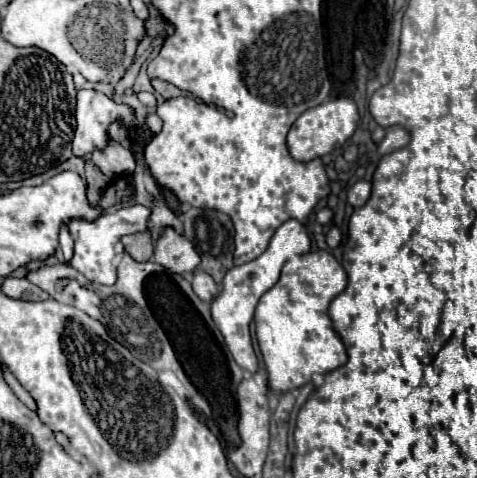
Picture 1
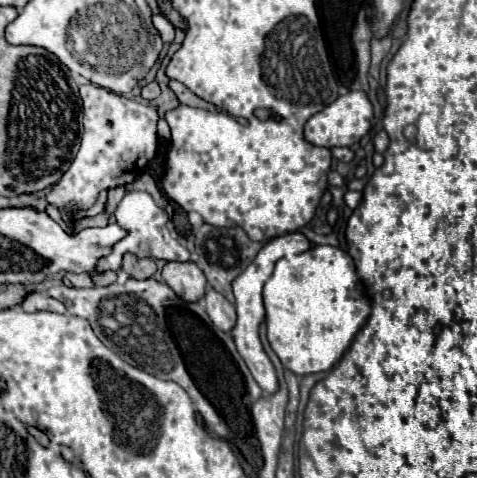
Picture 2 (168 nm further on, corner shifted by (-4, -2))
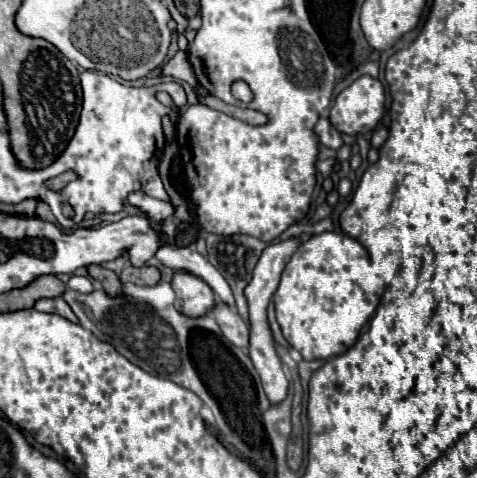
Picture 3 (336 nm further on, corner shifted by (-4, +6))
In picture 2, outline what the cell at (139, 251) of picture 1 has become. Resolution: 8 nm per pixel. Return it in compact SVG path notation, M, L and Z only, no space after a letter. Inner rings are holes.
M125 254L123 256L123 270L131 276L131 278L137 278L137 280L143 280L143 278L149 278L155 274L157 266L155 266L155 260L153 258L139 258L135 254Z

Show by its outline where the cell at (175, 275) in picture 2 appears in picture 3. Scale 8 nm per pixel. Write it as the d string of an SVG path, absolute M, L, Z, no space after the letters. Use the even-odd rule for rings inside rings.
M175 272L171 286L177 296L175 308L189 318L205 316L213 306L217 306L213 290L203 280L197 280L187 272Z

